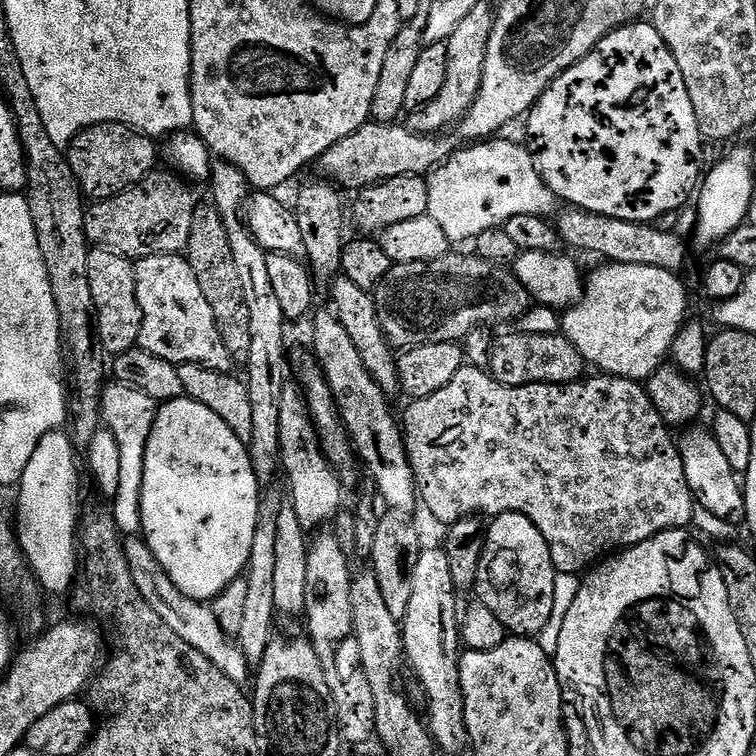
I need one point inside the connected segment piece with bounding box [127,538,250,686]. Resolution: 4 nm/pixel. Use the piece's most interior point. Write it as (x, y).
(193, 620)

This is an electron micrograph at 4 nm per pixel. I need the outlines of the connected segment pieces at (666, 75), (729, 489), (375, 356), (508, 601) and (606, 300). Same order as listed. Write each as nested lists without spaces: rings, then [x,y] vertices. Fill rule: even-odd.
[[[633,22],[623,28],[615,28],[586,58],[582,58],[574,66],[570,66],[560,77],[552,81],[544,93],[538,98],[531,112],[526,117],[528,136],[532,139],[530,151],[536,161],[536,169],[546,182],[546,186],[556,195],[557,201],[566,203],[576,210],[593,212],[599,216],[618,218],[635,224],[652,224],[664,211],[681,211],[683,204],[693,199],[702,180],[700,163],[704,160],[705,141],[698,130],[698,118],[694,118],[694,102],[690,102],[690,90],[686,90],[686,78],[682,78],[682,70],[678,70],[678,62],[674,62],[674,54],[662,42],[658,30],[648,22]]]
[[[688,426],[678,436],[680,457],[686,470],[686,482],[692,491],[692,499],[699,507],[710,510],[710,514],[718,514],[726,522],[737,526],[745,523],[744,490],[741,477],[730,466],[726,453],[718,446],[718,438],[714,438],[711,427]]]
[[[342,274],[337,275],[331,281],[330,287],[332,287],[331,311],[336,313],[338,322],[342,322],[342,326],[346,326],[346,334],[350,334],[350,339],[354,342],[354,347],[358,349],[358,354],[362,354],[362,362],[366,366],[366,370],[370,370],[374,382],[378,382],[378,386],[383,390],[385,396],[395,397],[394,394],[397,395],[400,392],[398,356],[378,322],[375,295],[369,289],[350,282],[350,278],[346,278]]]
[[[507,512],[495,517],[487,525],[487,535],[484,537],[484,552],[481,554],[480,569],[477,572],[474,587],[479,603],[488,607],[490,614],[502,622],[505,633],[512,636],[539,637],[542,626],[550,622],[550,613],[554,611],[554,582],[557,578],[556,567],[550,554],[550,546],[546,538],[542,538],[542,530],[526,518],[521,512]]]
[[[611,262],[603,265],[605,268],[600,268],[597,272],[587,273],[586,283],[584,286],[584,295],[581,296],[577,304],[573,304],[571,308],[567,309],[562,316],[562,334],[573,346],[578,350],[578,354],[582,354],[582,358],[589,365],[592,364],[601,373],[610,376],[621,376],[627,380],[634,380],[637,382],[647,382],[662,365],[669,359],[672,343],[676,335],[684,329],[688,316],[688,288],[680,281],[681,277],[677,273],[670,270],[662,270],[658,266],[638,266],[637,264],[614,264]]]

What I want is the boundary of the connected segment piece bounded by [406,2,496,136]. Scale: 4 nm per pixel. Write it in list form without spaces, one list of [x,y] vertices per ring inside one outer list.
[[[482,2],[462,18],[454,26],[454,34],[450,34],[447,40],[448,53],[446,59],[446,82],[430,102],[426,102],[424,108],[411,113],[407,117],[406,127],[411,132],[418,132],[422,136],[434,136],[443,133],[451,126],[459,125],[460,119],[470,110],[470,106],[480,96],[482,86],[482,66],[486,62],[486,46],[490,46],[490,34],[494,30],[496,13],[493,5]]]

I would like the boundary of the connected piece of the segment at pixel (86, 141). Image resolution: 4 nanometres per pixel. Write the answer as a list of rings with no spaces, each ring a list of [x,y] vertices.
[[[95,124],[83,128],[66,149],[68,165],[78,178],[80,190],[93,201],[109,200],[133,188],[154,171],[158,164],[158,144],[128,124]]]

